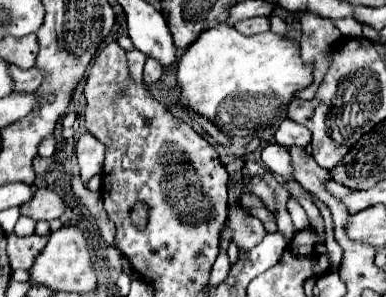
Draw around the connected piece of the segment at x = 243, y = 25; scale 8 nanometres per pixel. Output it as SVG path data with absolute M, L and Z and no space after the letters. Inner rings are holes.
M253 17L253 19L245 19L245 21L239 21L235 25L235 29L243 35L257 35L257 33L263 33L269 29L269 17Z

